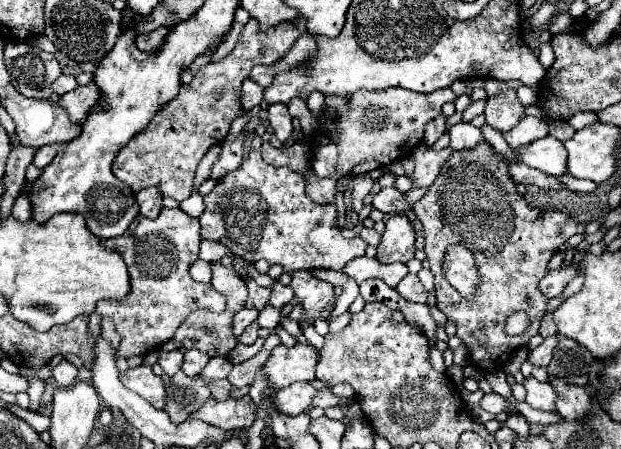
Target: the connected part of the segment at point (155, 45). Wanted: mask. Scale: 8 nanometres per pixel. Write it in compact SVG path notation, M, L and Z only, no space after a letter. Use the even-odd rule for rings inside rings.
M162 26L162 28L156 28L154 32L146 34L146 36L138 36L136 38L136 46L140 50L144 50L144 52L152 52L154 54L154 52L158 52L158 48L162 48L166 36L168 36L168 30Z

